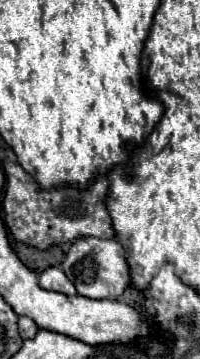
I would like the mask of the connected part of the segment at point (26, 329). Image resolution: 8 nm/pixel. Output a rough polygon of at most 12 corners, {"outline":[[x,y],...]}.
{"outline":[[19,316],[19,334],[23,340],[35,338],[37,324]]}

